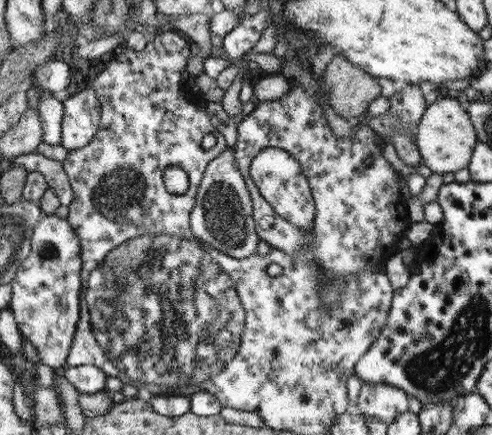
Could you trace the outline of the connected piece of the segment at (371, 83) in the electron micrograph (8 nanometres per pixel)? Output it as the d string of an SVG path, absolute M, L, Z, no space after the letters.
M336 54L328 64L321 85L322 89L327 91L329 105L336 111L337 115L352 122L367 113L369 105L381 96L383 88L381 80L367 73L361 66L356 66L343 54Z

